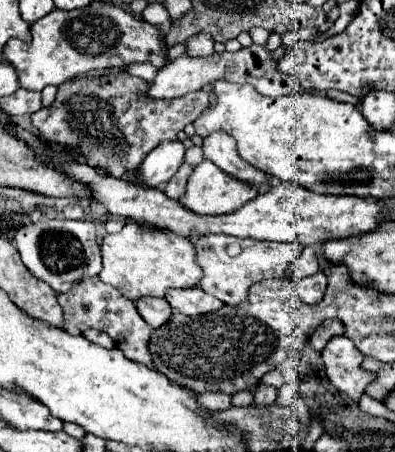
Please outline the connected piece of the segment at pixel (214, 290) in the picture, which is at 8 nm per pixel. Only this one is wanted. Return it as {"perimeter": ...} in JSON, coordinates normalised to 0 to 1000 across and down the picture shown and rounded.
{"perimeter":[[[534,518],[509,522],[494,535],[494,580],[514,597],[514,615],[504,637],[524,650],[554,659],[565,673],[595,677],[600,668],[620,668],[625,642],[641,624],[671,615],[711,615],[722,611],[737,580],[747,580],[762,562],[757,540],[747,535],[676,535],[676,531],[641,531],[641,527],[590,527],[570,518]]]}

